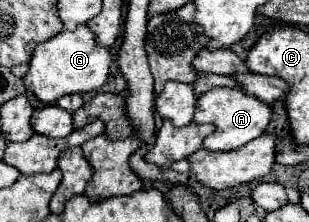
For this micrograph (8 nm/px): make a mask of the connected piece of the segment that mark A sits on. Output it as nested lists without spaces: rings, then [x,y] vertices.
[[[215,88],[199,96],[193,118],[193,122],[197,124],[211,122],[217,126],[217,130],[205,138],[205,148],[213,152],[231,152],[235,148],[245,146],[249,140],[259,138],[267,130],[269,120],[271,120],[271,106],[255,96],[243,94],[243,90],[239,88]]]

